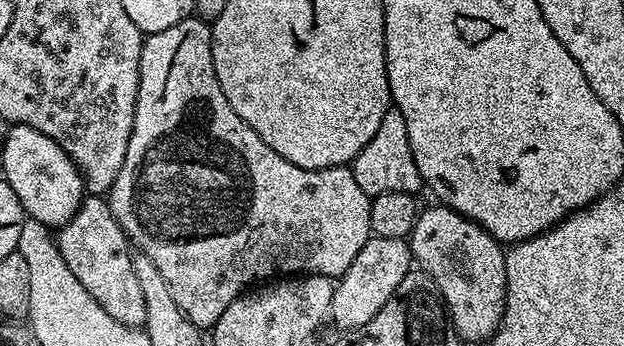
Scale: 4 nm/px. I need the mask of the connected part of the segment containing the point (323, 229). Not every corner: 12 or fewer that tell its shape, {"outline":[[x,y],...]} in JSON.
{"outline":[[211,27],[145,35],[112,216],[182,314],[337,279],[371,238],[349,165],[272,152]]}

